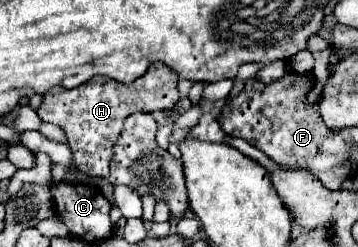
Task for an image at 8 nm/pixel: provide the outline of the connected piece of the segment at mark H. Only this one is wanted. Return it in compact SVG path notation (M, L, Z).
M152 63L150 69L130 85L118 83L110 77L92 77L88 83L64 89L52 87L38 109L40 119L58 125L72 149L72 165L88 175L108 177L108 163L112 157L114 141L122 131L122 125L128 115L138 111L166 111L172 109L178 101L178 75L164 63Z

